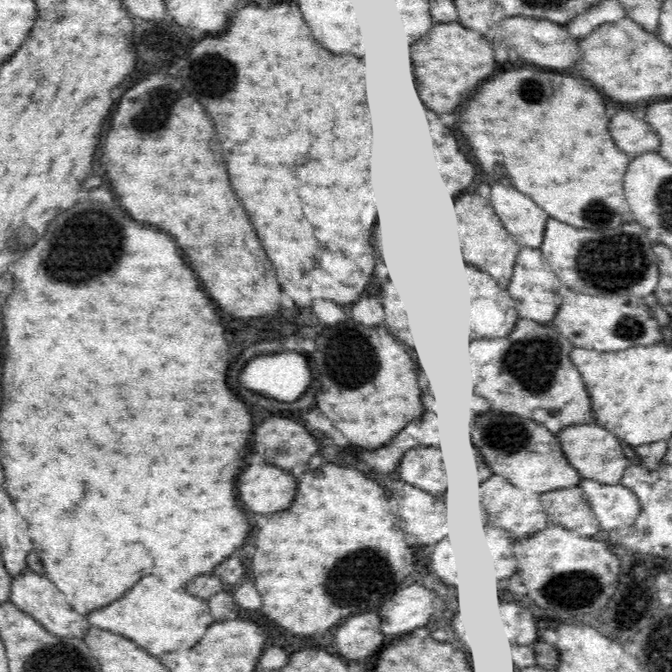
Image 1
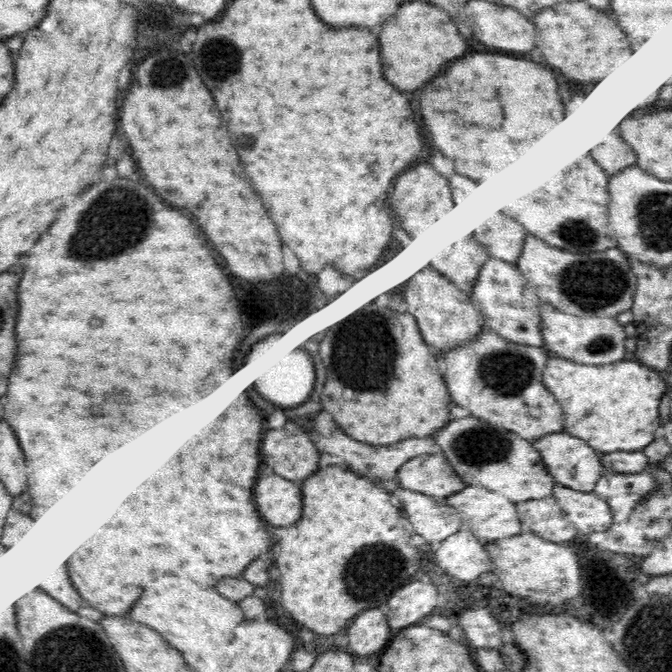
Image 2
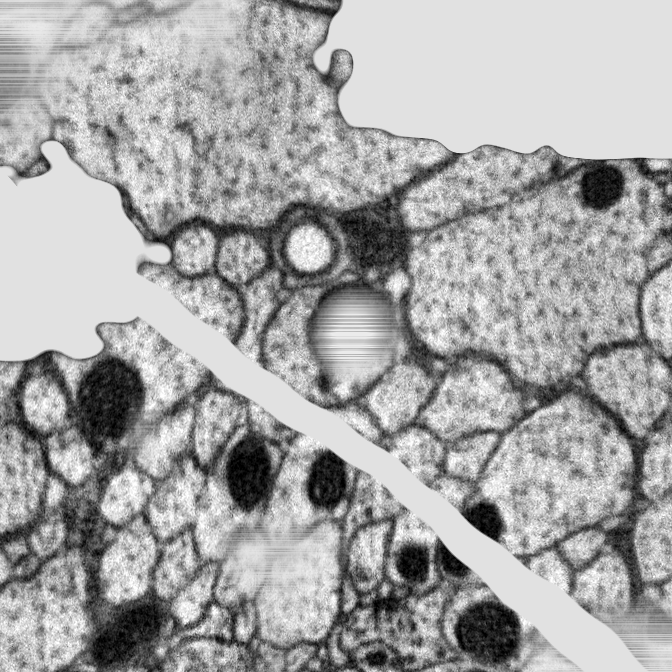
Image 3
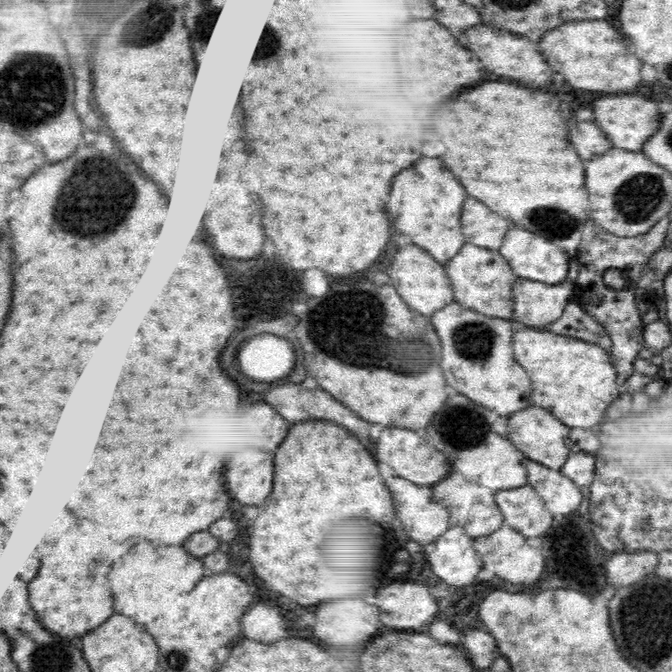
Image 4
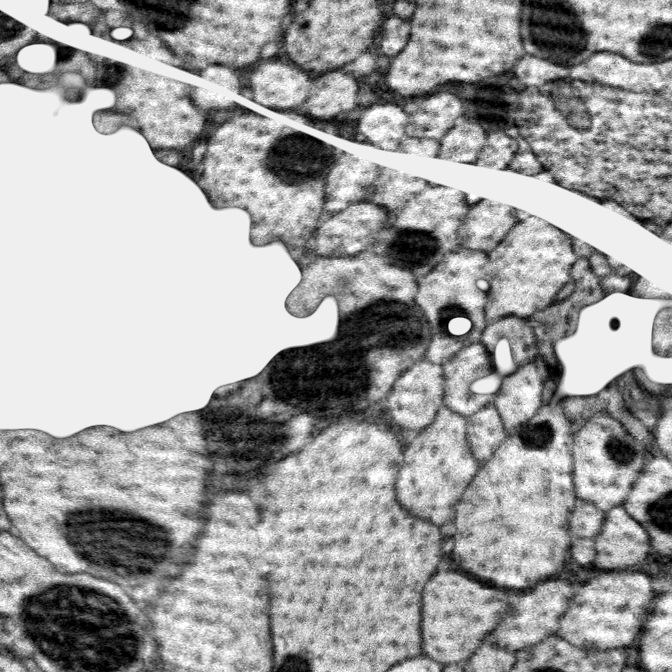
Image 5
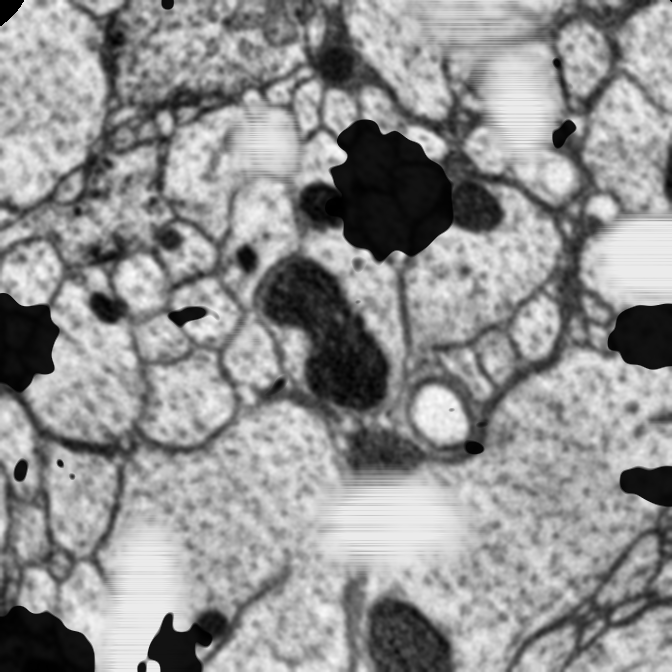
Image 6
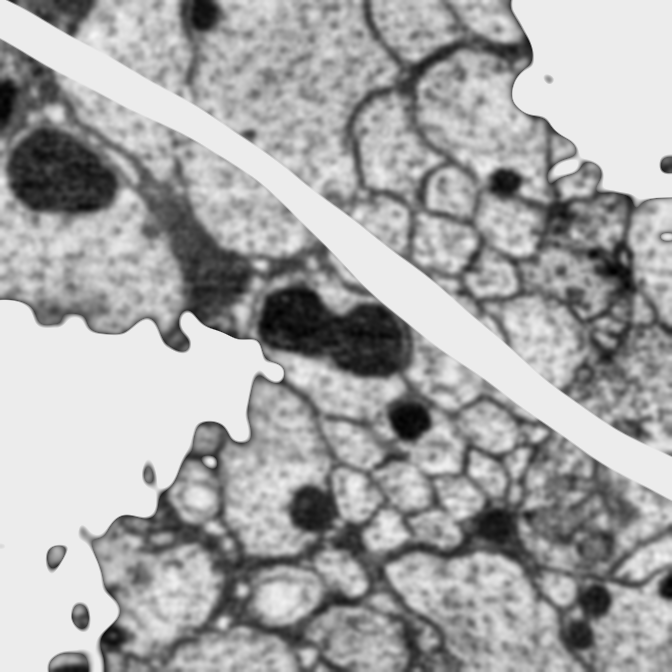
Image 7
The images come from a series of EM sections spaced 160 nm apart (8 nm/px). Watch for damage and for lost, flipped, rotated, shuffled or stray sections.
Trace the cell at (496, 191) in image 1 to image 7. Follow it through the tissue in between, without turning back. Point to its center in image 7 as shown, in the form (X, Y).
(452, 192)

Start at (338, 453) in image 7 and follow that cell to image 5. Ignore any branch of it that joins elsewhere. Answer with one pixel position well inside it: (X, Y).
(353, 230)

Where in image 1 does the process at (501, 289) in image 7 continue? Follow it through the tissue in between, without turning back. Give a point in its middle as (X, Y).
(616, 323)

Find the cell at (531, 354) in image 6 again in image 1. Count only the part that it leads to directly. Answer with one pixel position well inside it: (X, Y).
(266, 490)

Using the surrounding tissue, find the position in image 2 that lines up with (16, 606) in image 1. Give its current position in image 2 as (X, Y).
(42, 595)

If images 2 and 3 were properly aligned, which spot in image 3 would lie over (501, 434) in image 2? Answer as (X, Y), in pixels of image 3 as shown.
(259, 503)

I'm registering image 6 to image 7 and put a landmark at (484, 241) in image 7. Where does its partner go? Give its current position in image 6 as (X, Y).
(176, 297)

